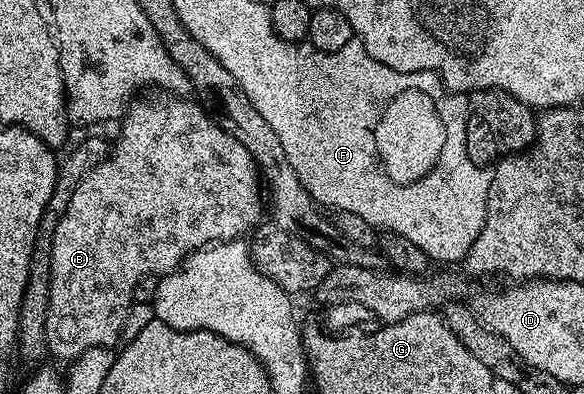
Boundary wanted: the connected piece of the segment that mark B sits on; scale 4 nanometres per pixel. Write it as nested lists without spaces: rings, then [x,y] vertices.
[[[172,93],[149,95],[152,95],[149,99],[136,97],[128,104],[118,123],[120,136],[117,137],[116,143],[114,139],[111,144],[108,158],[103,159],[93,171],[86,173],[82,181],[78,181],[78,189],[74,189],[64,210],[64,216],[54,229],[50,253],[50,305],[46,317],[46,341],[48,342],[48,355],[51,358],[71,361],[91,347],[115,348],[120,343],[120,334],[128,316],[128,309],[134,302],[132,297],[134,285],[138,285],[142,277],[159,276],[161,273],[175,271],[194,251],[201,251],[203,247],[210,247],[214,243],[226,243],[229,239],[247,236],[261,222],[260,214],[265,214],[266,203],[262,198],[262,179],[258,174],[254,157],[250,157],[246,145],[242,145],[230,133],[222,130],[199,102],[191,98],[190,100],[184,99],[188,97],[177,97]]]

